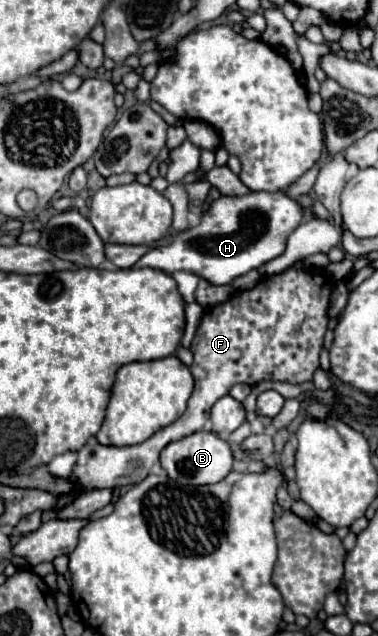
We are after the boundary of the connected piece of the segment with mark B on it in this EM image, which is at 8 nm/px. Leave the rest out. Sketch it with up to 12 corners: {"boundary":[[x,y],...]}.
{"boundary":[[199,431],[169,443],[161,465],[181,485],[211,485],[233,465],[231,445]]}

